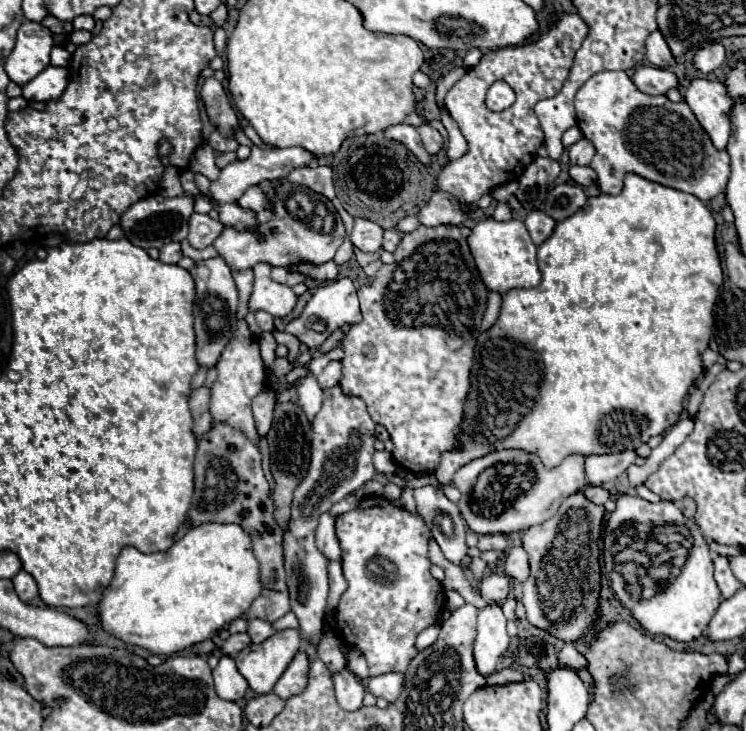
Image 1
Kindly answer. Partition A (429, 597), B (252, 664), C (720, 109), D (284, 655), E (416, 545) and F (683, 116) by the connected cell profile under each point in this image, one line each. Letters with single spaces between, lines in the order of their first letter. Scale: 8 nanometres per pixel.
A E
B D
C
F

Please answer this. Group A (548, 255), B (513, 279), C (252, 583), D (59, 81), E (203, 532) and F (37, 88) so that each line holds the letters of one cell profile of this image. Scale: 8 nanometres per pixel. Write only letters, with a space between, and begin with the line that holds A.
A
B
C E
D F

